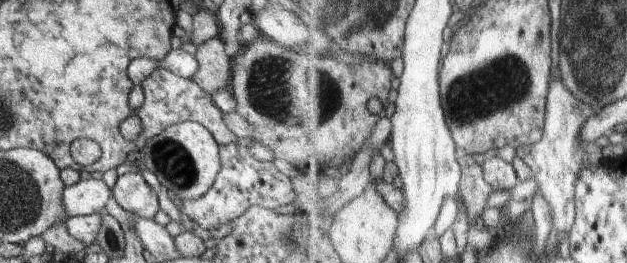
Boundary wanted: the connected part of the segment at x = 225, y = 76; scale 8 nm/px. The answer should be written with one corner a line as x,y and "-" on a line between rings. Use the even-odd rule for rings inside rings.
220,37
198,44
194,56
198,68
190,78
203,91
211,95
222,89
228,89
232,60
227,55
224,41

